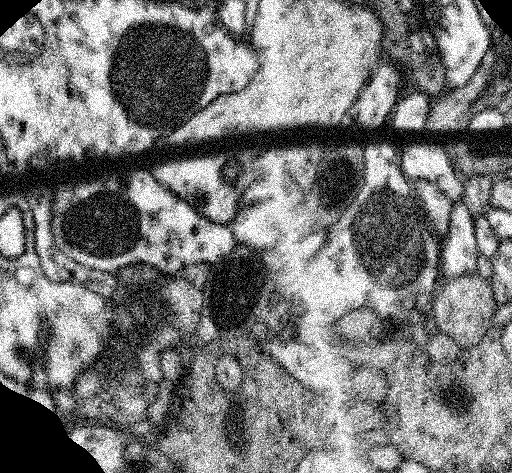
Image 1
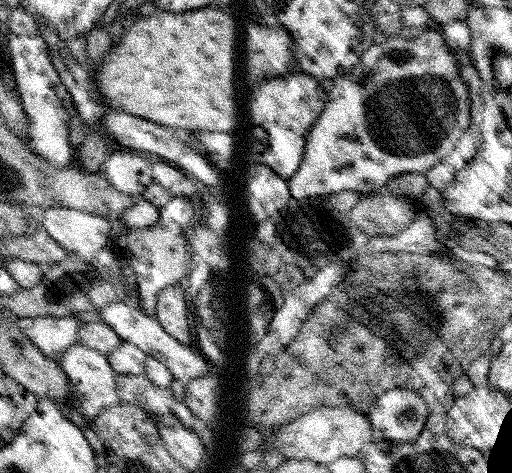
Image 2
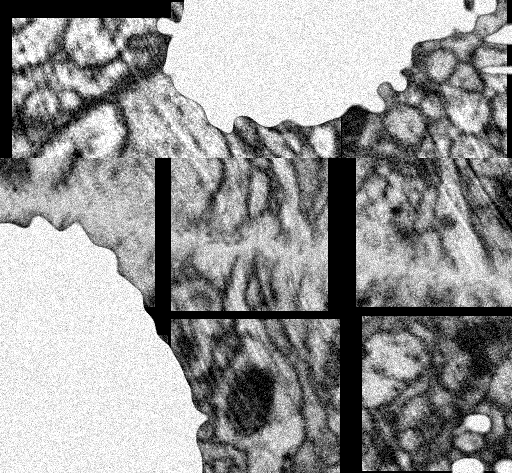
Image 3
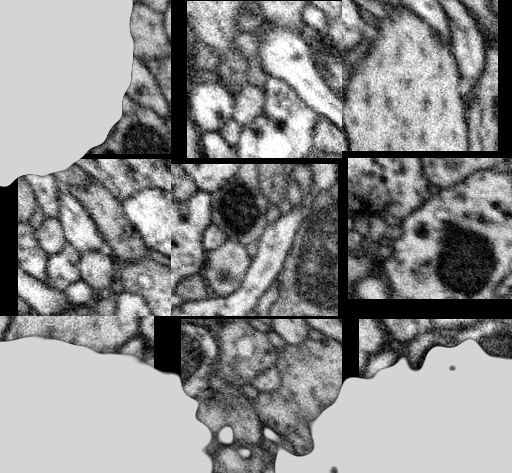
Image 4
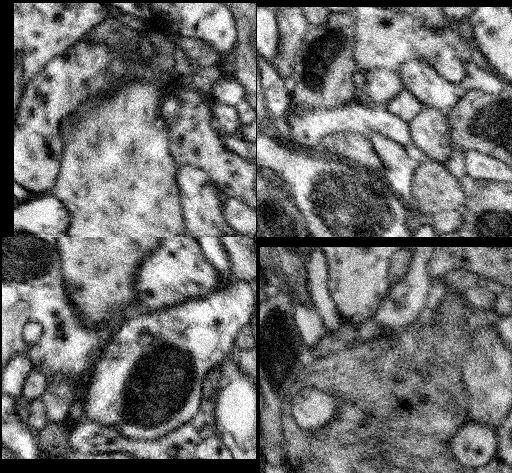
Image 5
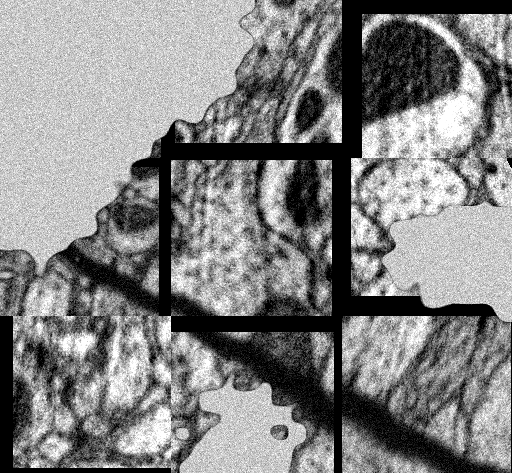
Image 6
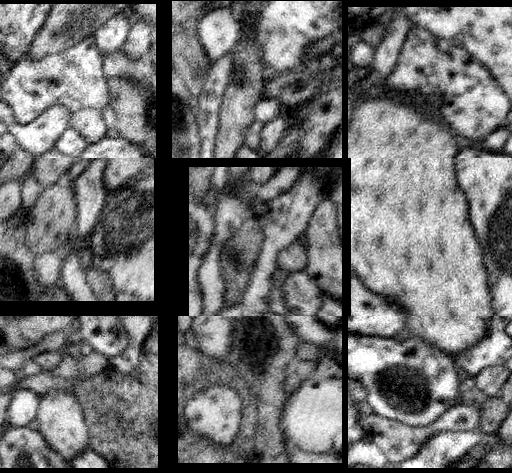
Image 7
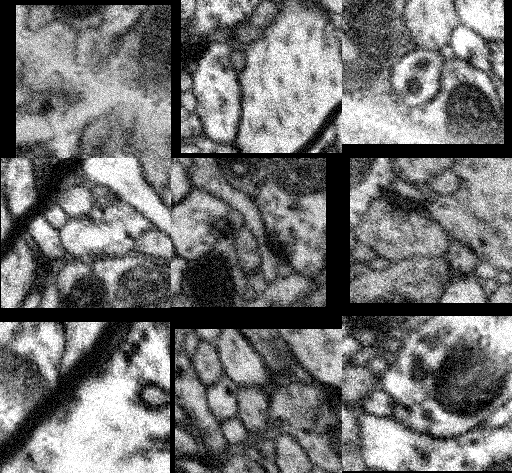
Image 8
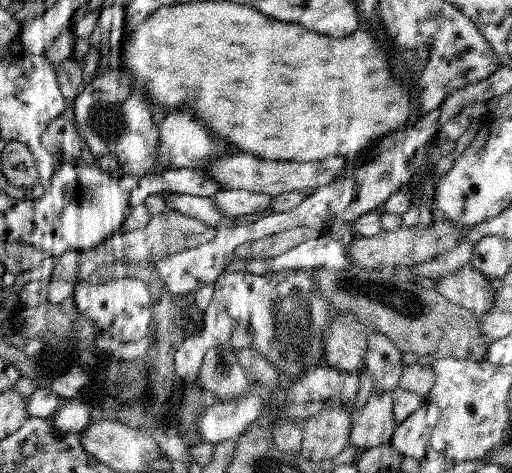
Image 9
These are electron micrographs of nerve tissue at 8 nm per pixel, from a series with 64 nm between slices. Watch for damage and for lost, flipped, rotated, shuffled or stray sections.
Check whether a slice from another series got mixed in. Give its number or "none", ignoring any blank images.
6

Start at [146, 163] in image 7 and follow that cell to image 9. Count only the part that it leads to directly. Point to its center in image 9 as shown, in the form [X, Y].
[345, 351]

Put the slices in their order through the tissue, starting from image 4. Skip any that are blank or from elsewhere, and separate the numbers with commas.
4, 8, 2, 1, 5, 7, 9, 3

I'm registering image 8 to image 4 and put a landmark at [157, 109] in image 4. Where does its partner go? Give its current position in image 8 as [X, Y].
[487, 74]

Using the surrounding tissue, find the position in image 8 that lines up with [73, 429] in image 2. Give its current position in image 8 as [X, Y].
[303, 360]

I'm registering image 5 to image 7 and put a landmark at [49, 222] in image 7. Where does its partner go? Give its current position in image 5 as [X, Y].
[440, 192]

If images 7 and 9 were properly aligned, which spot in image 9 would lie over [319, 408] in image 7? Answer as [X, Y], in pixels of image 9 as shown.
[95, 209]

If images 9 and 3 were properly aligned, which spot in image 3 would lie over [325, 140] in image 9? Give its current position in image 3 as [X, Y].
[204, 126]

